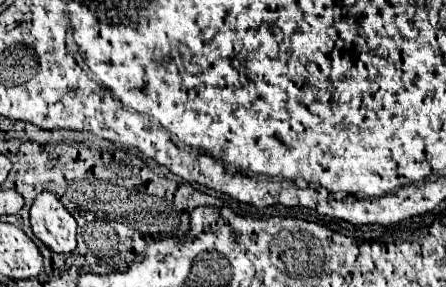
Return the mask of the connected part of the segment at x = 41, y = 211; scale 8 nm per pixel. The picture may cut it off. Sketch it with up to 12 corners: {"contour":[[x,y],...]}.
{"contour":[[52,193],[30,207],[30,225],[52,251],[76,249],[76,219]]}

